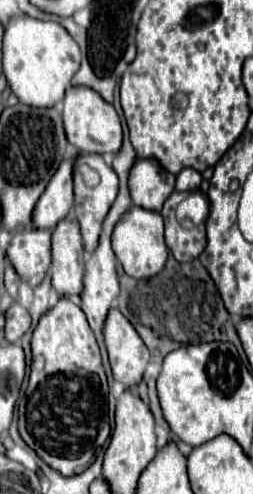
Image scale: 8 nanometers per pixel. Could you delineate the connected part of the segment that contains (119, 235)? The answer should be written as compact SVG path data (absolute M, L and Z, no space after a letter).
M131 207L125 217L115 225L113 231L113 251L123 267L123 271L133 279L149 279L165 269L169 249L163 237L163 217L155 211L141 207Z

